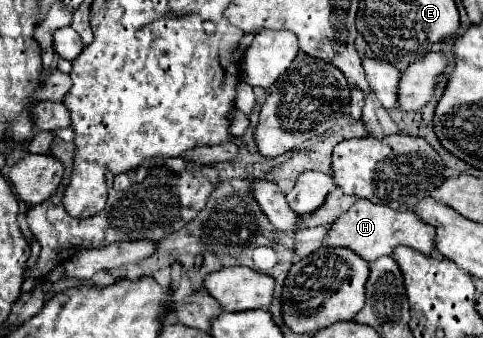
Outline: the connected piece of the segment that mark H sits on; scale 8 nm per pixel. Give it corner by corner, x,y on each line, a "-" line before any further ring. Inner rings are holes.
356,199
356,203
330,225
324,237
324,247
350,249
368,263
382,255
392,255
394,247
398,245
432,255
436,253
434,251
434,229
422,223
412,211
394,211
390,207
376,207
368,199

